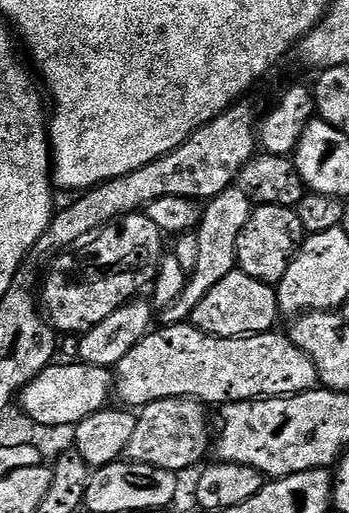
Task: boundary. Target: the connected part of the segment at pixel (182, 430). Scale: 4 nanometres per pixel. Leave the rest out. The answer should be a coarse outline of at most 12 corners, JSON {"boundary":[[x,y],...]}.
{"boundary":[[199,399],[139,412],[127,458],[183,473],[214,443]]}

